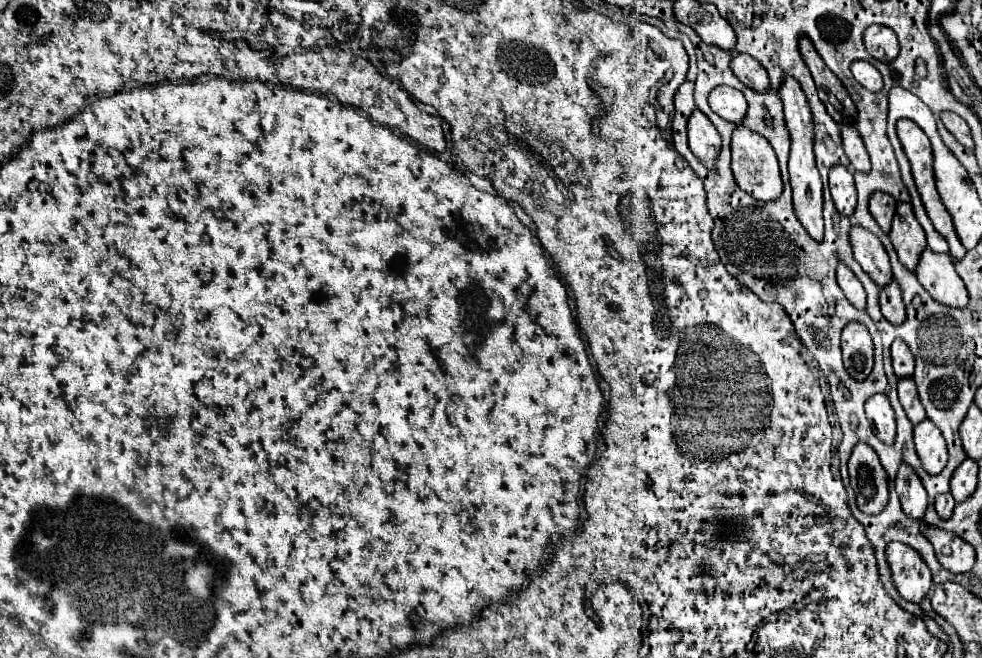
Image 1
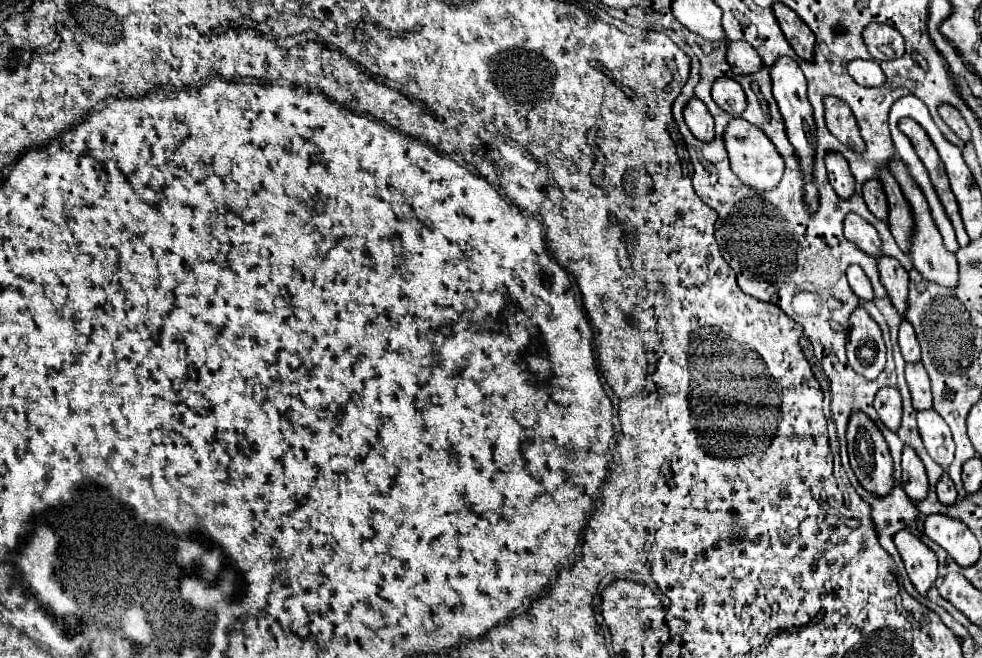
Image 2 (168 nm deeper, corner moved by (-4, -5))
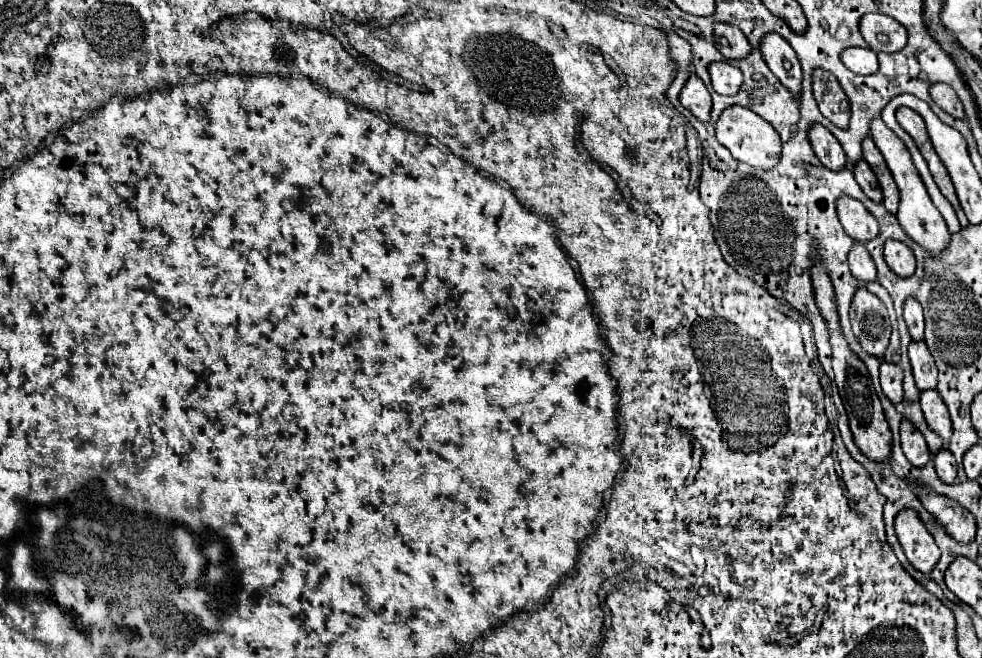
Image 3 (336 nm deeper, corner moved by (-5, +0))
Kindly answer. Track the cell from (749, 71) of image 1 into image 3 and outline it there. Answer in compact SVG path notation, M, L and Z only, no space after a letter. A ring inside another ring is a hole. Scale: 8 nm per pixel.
M719 22L715 24L715 44L717 44L719 52L729 60L745 58L753 50L749 40L743 36L743 32L739 32L739 28L719 24Z

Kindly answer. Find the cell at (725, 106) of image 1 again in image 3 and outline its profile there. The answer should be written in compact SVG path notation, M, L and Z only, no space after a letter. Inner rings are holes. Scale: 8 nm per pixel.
M713 62L709 66L711 74L711 84L717 94L725 96L735 96L743 84L743 74L739 68L727 64L727 62Z

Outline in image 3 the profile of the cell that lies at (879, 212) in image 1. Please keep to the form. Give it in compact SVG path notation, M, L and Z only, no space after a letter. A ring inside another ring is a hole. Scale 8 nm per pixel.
M861 160L861 162L855 166L853 174L855 174L857 184L859 184L861 190L865 192L865 196L871 198L875 204L881 204L881 200L883 200L883 192L879 192L879 182L875 180L875 174L871 172L869 164L867 164L865 160Z

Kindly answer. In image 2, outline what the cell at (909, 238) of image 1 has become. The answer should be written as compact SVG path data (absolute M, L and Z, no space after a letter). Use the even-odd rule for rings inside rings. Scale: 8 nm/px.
M882 167L878 173L878 179L888 197L888 227L892 231L896 243L900 245L900 249L904 253L910 253L910 233L914 227L914 219L912 219L908 201L904 199L898 181L892 177L892 173L888 169Z

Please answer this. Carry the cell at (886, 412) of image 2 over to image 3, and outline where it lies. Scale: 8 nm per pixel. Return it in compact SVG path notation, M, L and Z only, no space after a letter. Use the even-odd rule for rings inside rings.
M881 364L881 388L883 394L897 406L903 402L903 372L897 364Z

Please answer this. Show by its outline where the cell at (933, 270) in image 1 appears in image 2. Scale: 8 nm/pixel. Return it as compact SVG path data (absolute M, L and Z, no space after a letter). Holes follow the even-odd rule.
M898 157L892 159L890 163L890 171L892 175L896 177L896 181L900 183L900 189L912 209L912 217L914 217L914 233L910 235L910 257L914 261L914 267L928 279L928 281L934 281L938 285L944 285L944 287L954 287L958 283L958 265L956 265L956 255L946 251L946 247L942 245L942 235L938 231L938 227L934 225L934 219L930 215L930 209L928 209L928 203L926 203L926 197L922 195L920 187L916 185L916 181L910 177L910 171L908 167L904 165L904 161L900 161Z

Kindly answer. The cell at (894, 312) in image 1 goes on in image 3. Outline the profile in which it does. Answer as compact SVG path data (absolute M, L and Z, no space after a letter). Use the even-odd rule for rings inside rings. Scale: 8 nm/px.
M887 240L885 242L885 262L887 266L899 276L899 278L909 278L915 272L915 256L913 252L897 240Z

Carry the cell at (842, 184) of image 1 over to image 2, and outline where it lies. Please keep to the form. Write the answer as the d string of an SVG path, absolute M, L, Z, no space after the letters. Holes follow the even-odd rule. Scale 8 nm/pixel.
M828 151L824 163L826 163L830 185L842 199L848 199L854 193L854 175L848 169L848 161L844 159L842 153Z

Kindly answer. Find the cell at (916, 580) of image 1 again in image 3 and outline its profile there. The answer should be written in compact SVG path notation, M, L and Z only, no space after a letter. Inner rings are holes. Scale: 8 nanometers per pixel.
M907 510L895 518L895 532L905 550L907 560L913 564L915 570L923 574L931 574L935 564L939 562L939 548L927 528L921 524L915 512Z

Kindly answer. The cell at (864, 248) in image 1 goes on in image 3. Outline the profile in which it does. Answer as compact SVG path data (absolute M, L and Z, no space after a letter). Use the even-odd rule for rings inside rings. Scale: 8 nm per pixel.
M841 196L837 200L837 214L841 226L853 240L873 240L879 234L877 220L867 212L867 208L849 196Z

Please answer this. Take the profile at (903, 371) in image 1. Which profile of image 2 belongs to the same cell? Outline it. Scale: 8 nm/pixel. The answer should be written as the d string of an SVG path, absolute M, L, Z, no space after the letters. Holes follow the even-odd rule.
M906 319L900 323L898 343L900 343L902 355L904 355L904 359L906 359L908 363L920 361L920 345L918 345L918 339L916 339L916 333L914 333L912 323L906 321Z

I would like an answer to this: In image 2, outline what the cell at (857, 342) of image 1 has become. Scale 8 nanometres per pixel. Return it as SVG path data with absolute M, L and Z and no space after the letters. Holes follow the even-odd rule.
M856 307L850 315L846 357L850 367L866 379L876 379L886 365L882 331L864 307Z

